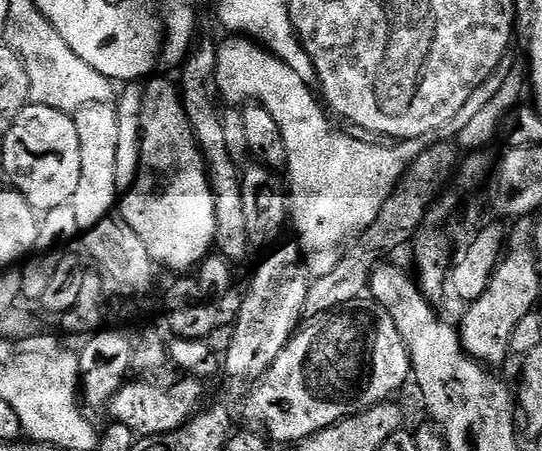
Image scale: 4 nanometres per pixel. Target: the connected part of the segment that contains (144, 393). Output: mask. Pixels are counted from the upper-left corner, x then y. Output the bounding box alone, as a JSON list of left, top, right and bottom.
[108,377,203,435]

